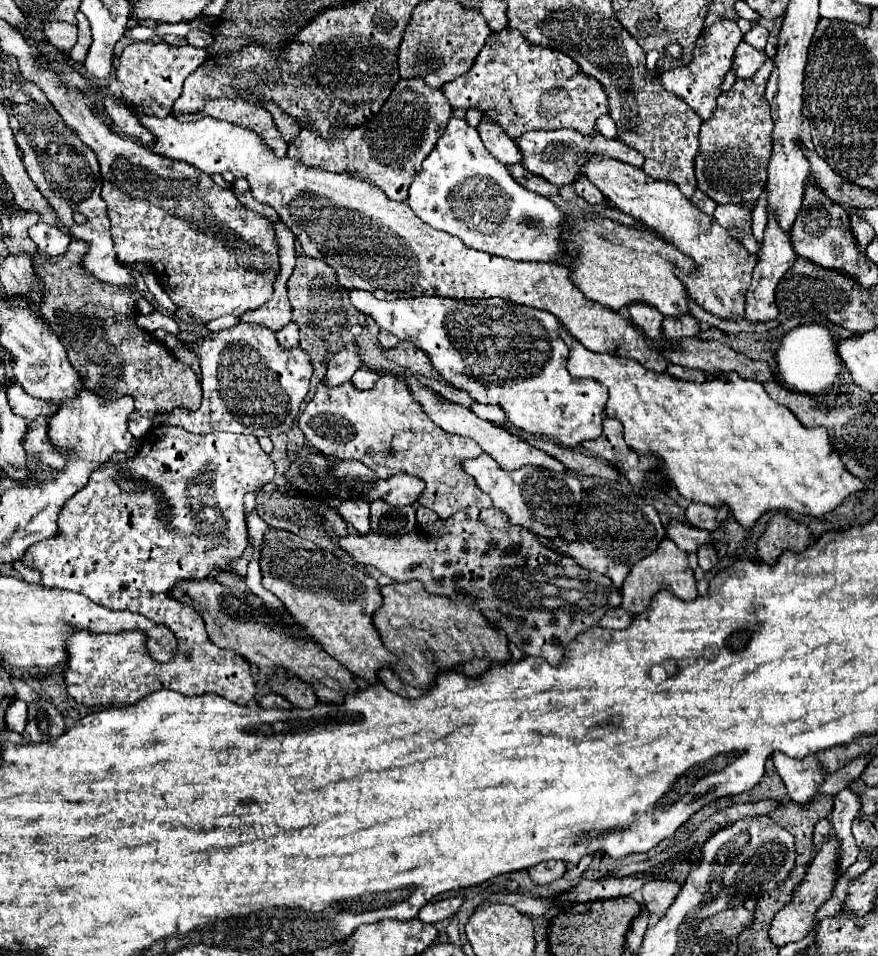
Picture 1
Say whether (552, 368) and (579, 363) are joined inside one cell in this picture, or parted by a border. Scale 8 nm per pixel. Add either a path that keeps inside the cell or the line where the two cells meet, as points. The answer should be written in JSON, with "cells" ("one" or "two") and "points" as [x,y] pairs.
{"cells":"two","points":[[562,326],[560,332],[561,339],[569,348],[566,364],[569,373],[576,378],[597,380],[608,389],[608,399],[604,406],[603,415]]}

